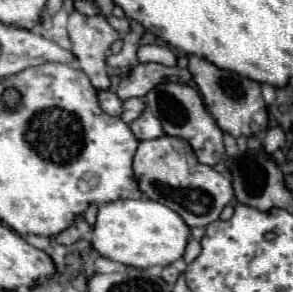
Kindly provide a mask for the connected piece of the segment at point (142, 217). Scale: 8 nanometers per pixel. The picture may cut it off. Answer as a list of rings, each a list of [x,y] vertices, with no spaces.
[[[115,200],[105,202],[99,206],[97,222],[93,226],[91,244],[93,248],[115,262],[135,266],[135,268],[151,268],[151,266],[167,266],[173,264],[183,256],[183,250],[187,246],[189,228],[183,224],[183,218],[171,208],[149,200]]]

